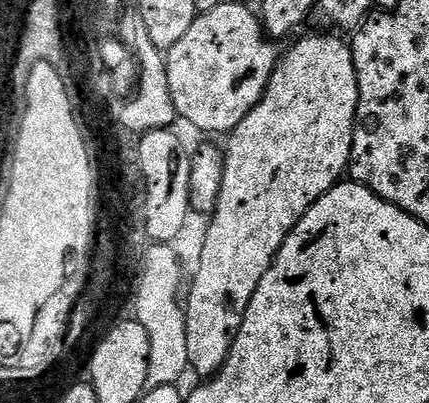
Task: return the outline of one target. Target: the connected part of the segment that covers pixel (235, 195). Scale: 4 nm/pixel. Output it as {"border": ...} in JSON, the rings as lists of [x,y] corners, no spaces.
{"border":[[[323,32],[327,33],[315,33],[312,37],[301,38],[288,53],[286,50],[280,56],[279,64],[276,65],[273,75],[269,79],[267,90],[263,98],[259,100],[259,105],[253,107],[253,111],[249,111],[249,115],[245,119],[241,119],[238,127],[232,129],[229,134],[231,142],[228,143],[227,149],[225,148],[221,195],[217,201],[214,213],[210,214],[208,221],[211,222],[208,223],[207,234],[203,237],[203,250],[199,253],[199,270],[196,271],[195,278],[192,281],[190,278],[189,292],[185,297],[185,308],[187,311],[185,339],[189,343],[189,366],[193,370],[193,373],[199,376],[199,379],[214,377],[223,364],[225,364],[227,356],[231,354],[233,343],[239,334],[241,323],[245,319],[245,311],[249,307],[249,303],[253,299],[253,295],[257,291],[261,279],[265,279],[265,271],[269,271],[269,267],[275,262],[275,256],[285,243],[285,239],[293,231],[293,227],[297,227],[297,223],[305,215],[305,211],[309,211],[309,207],[313,207],[313,203],[317,203],[317,199],[321,199],[321,195],[325,195],[333,186],[338,185],[340,181],[344,180],[345,174],[348,172],[351,164],[355,116],[357,115],[357,107],[359,106],[357,71],[355,70],[350,44],[346,40],[342,41],[341,38],[334,37],[334,35],[339,36],[334,32]]]}

